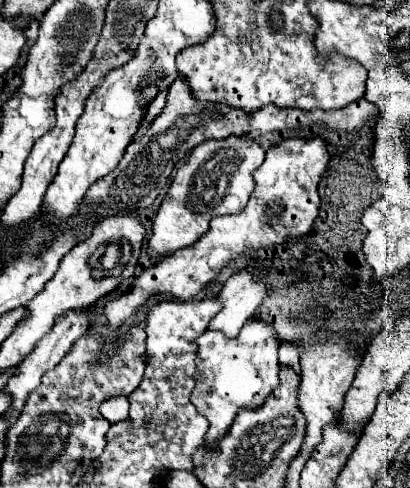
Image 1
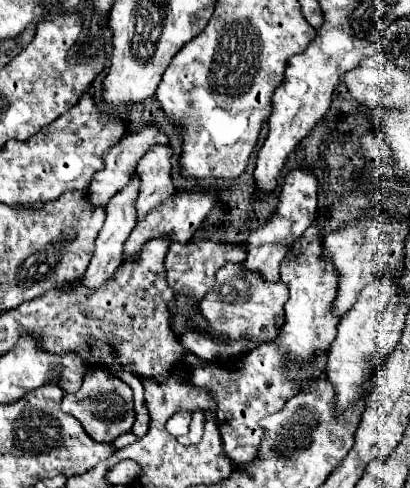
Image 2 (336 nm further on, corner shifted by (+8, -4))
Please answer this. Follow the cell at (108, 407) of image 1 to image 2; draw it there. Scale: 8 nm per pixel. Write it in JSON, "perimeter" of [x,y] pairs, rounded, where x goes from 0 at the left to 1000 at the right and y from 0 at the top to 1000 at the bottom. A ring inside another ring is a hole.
{"perimeter":[[[215,756],[195,801],[161,805],[151,818],[151,842],[195,863],[200,879],[244,908],[273,908],[288,891],[302,891],[327,871],[327,834],[322,834],[322,797],[278,773],[259,756]],[[224,830],[224,838],[215,838]],[[239,834],[239,838],[234,838]]]}

